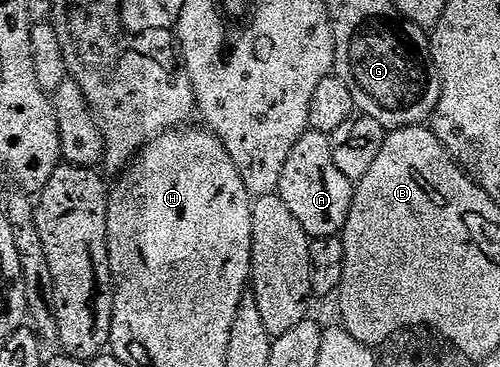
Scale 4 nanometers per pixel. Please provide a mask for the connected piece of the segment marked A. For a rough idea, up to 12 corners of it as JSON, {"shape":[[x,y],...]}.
{"shape":[[329,134],[294,143],[278,196],[309,238],[341,236],[354,185]]}

